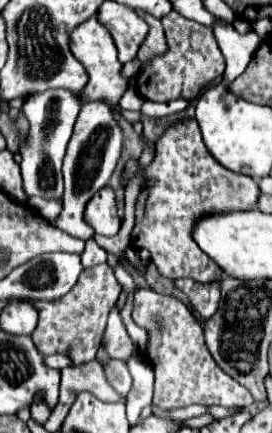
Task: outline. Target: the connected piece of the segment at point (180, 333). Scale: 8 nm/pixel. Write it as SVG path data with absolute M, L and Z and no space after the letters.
M136 290L134 294L134 322L148 330L150 334L150 350L148 360L156 374L154 384L154 406L162 410L182 408L190 404L204 404L204 406L224 406L224 408L246 408L254 402L250 392L238 384L232 376L222 372L222 368L210 356L202 324L192 316L190 308L174 298L164 296L154 290Z

